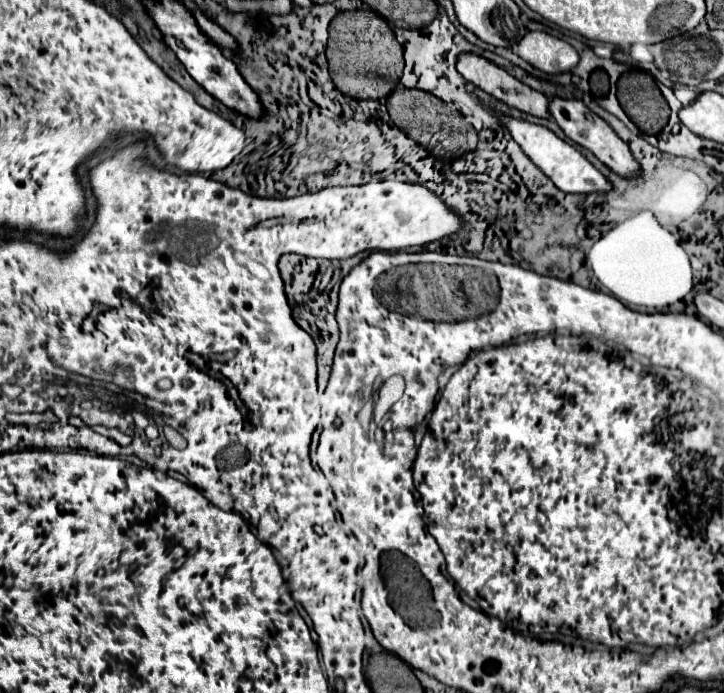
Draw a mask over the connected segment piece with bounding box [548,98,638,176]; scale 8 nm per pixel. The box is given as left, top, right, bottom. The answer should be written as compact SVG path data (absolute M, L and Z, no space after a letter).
M552 98L550 100L550 116L556 120L556 124L564 130L564 134L580 144L582 148L590 150L602 164L606 164L612 172L620 176L636 176L638 174L638 164L634 162L628 144L612 130L612 126L594 114L582 100L568 100L568 98Z

